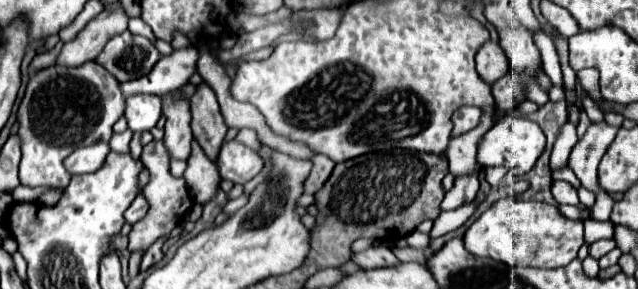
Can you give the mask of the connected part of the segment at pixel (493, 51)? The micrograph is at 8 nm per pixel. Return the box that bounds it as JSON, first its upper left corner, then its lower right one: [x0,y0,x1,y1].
[476,40,510,82]

